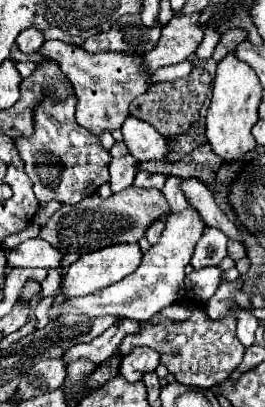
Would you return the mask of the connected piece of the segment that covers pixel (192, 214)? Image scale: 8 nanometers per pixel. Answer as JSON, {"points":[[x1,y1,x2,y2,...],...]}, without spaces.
{"points":[[189,206,189,210,183,210,181,214,171,214,165,220,165,230,155,246,149,248,149,252,143,256,141,266,123,278,121,282,101,290,99,294,91,296,81,296,71,302,61,304,61,314,91,314,91,316,101,316,101,314,115,314,121,318,131,318,131,320,149,320,153,318,161,308,181,300,185,296,185,268,193,256,193,250,205,230,205,222,201,220,199,212]]}

